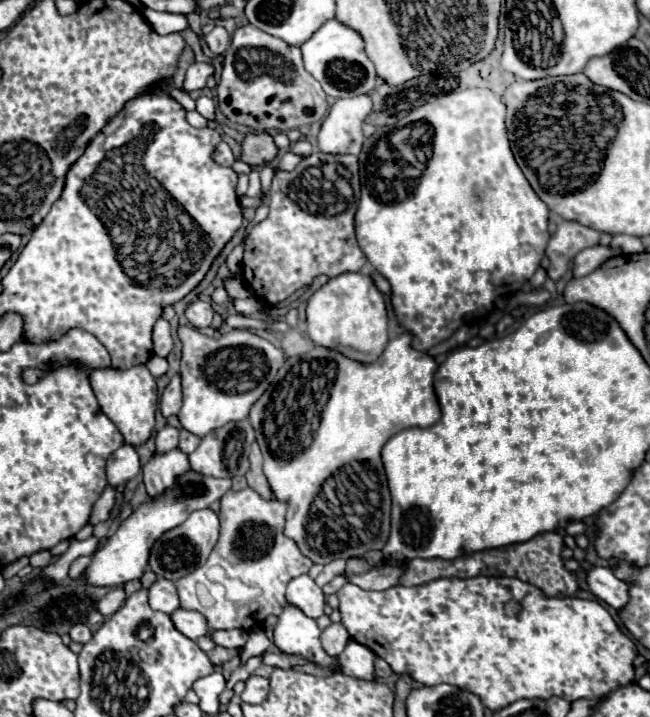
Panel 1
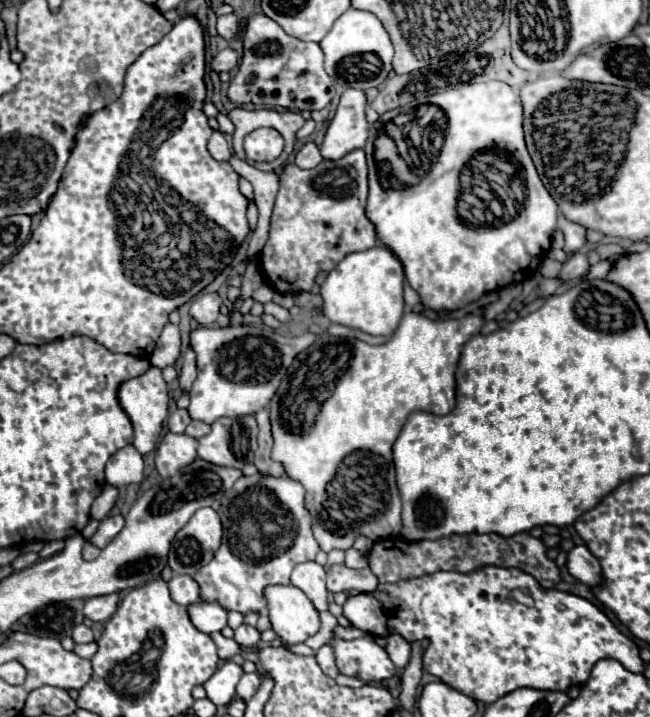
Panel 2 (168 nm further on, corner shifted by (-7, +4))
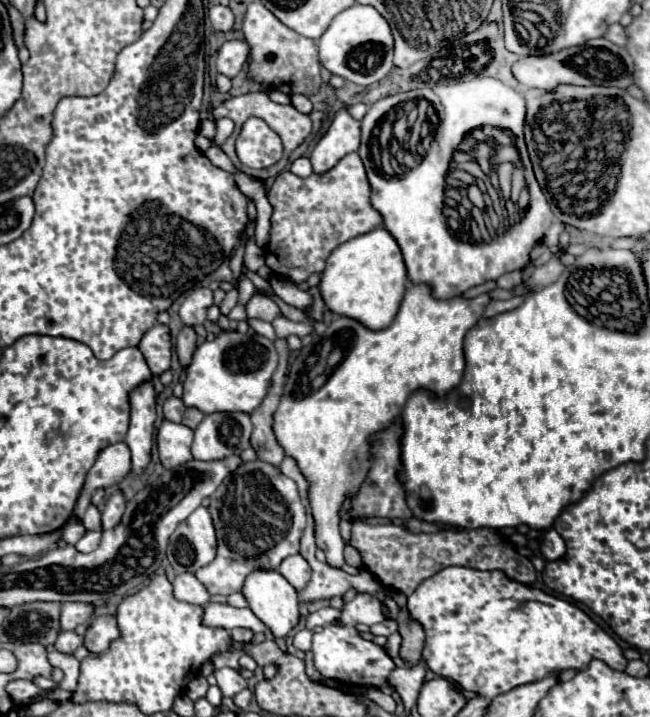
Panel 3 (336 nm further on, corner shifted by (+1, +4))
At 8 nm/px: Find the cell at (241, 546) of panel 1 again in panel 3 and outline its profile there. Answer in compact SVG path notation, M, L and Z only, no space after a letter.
M249 461L223 479L211 495L209 513L217 531L217 557L195 575L211 595L231 595L241 591L245 577L253 569L277 569L279 563L299 551L305 513L295 481L265 461Z

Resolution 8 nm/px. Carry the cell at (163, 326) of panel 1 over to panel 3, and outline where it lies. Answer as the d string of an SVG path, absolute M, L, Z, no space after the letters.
M153 325L139 341L139 349L145 355L153 375L161 375L171 367L171 335L167 325Z

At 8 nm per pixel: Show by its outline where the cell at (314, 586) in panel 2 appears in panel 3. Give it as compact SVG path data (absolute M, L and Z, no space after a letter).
M297 553L297 555L291 555L287 559L281 561L279 565L279 573L299 591L303 589L303 585L307 585L307 581L311 579L311 567L309 563Z

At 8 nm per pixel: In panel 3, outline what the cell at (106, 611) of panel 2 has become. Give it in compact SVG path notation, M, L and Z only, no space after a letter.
M61 603L61 631L73 631L77 625L85 625L91 619L93 611L95 609L87 603Z

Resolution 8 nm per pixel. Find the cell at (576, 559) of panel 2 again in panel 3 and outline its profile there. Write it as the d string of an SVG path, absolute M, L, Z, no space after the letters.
M555 529L543 531L543 537L541 537L541 553L549 561L555 561L555 559L563 557L563 553L565 553L565 541L561 539L561 535Z

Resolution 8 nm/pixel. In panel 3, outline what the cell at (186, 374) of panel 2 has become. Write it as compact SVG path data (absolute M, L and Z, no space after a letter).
M185 325L177 337L177 355L179 355L179 361L183 367L187 367L191 363L195 347L197 347L197 333L193 327Z

